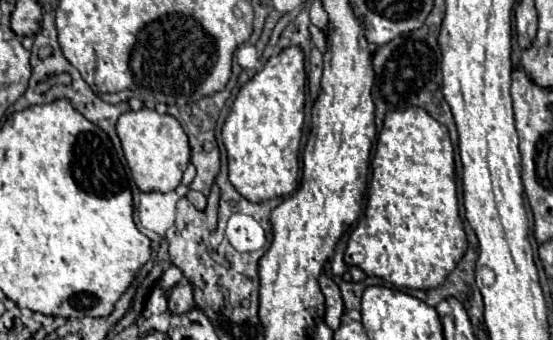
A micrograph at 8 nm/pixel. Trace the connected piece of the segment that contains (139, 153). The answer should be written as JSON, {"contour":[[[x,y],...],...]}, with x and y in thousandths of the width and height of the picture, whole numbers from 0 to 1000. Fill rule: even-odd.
{"contour":[[[257,312],[253,324],[231,324],[217,335],[210,382],[239,518],[257,565],[307,565],[325,541],[344,476],[344,424],[322,347],[307,335],[286,335],[278,318]]]}

